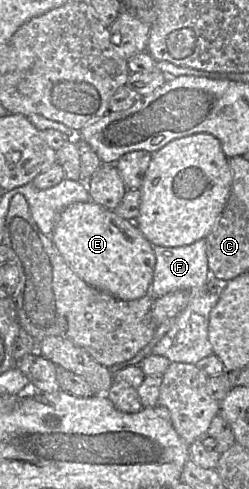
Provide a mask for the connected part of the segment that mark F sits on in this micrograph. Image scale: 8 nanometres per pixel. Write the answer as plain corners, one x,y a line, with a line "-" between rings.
206,239
180,247
152,246
156,262
150,294
159,298
169,292
184,289
191,292
186,307
175,317
174,324
152,349
153,355
164,356
170,362
196,364
212,354
213,348
208,338
210,312
216,305
219,294
211,282

